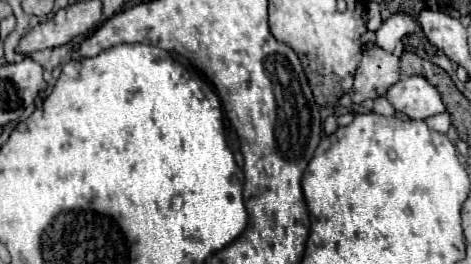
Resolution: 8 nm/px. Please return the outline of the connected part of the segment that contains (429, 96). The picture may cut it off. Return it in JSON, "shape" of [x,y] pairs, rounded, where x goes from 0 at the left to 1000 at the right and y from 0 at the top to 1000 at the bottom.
{"shape":[[[898,288],[851,295],[822,348],[826,386],[839,417],[864,432],[868,447],[911,447],[945,424],[945,394],[924,326],[915,326]]]}

